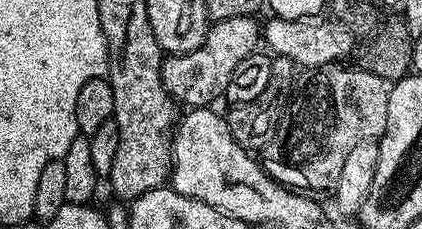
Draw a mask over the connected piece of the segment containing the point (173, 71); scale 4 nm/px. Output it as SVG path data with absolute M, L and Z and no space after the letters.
M240 16L239 18L227 18L219 20L209 25L209 33L205 36L205 41L194 52L182 54L169 54L161 61L161 87L174 101L189 104L190 109L203 108L212 105L216 96L220 97L224 93L227 82L231 82L231 70L247 58L247 54L258 51L259 48L259 26L254 23L253 16Z

